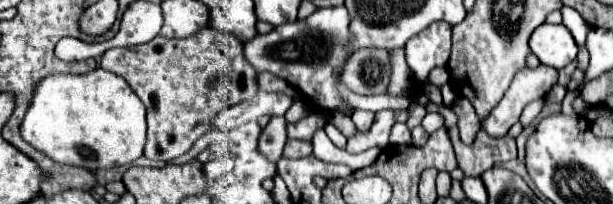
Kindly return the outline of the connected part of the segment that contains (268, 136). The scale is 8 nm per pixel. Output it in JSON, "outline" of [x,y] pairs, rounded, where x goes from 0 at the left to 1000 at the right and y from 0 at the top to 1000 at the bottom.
{"outline":[[[445,569],[436,627],[426,647],[423,735],[442,784],[452,794],[462,755],[462,716],[468,696],[468,588]]]}

